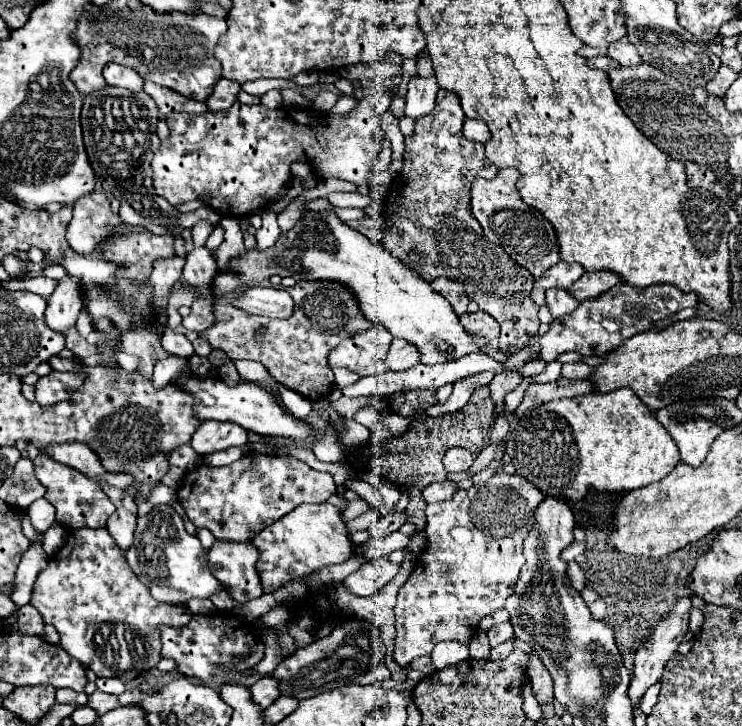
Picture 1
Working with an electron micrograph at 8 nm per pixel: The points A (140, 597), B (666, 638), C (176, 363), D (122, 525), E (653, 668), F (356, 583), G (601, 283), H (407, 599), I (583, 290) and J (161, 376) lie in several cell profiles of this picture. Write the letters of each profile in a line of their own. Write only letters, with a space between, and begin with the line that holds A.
A
B E
C J
D
F
G I
H

